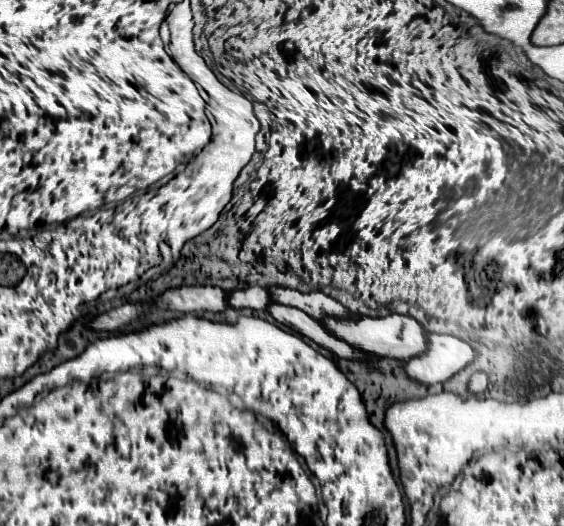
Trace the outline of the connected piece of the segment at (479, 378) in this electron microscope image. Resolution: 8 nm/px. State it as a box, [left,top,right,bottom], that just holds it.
[470,372,488,394]

